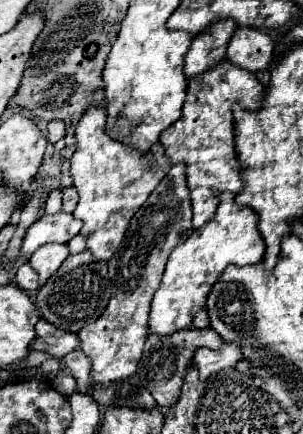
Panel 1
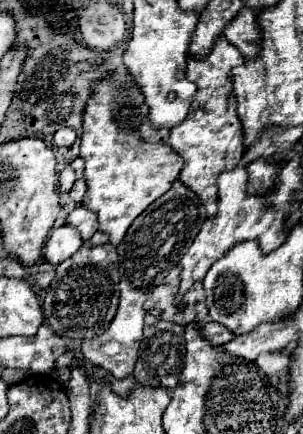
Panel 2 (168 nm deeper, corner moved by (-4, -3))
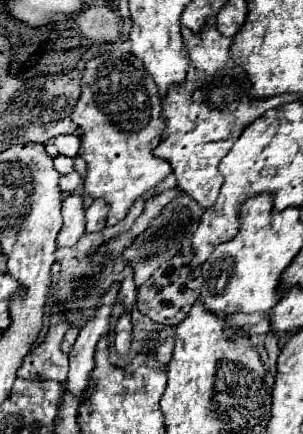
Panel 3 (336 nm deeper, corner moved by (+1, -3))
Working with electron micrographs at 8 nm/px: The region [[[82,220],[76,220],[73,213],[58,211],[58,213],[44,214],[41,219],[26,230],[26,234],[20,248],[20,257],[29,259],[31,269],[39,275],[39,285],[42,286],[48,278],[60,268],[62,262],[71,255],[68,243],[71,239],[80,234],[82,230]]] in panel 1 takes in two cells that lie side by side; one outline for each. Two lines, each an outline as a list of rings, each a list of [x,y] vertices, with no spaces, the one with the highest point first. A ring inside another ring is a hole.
[[[60,210],[58,213],[44,214],[26,230],[20,257],[28,259],[36,249],[48,243],[68,244],[80,234],[82,226],[82,220],[76,220],[73,213]]]
[[[48,243],[36,249],[29,259],[31,269],[39,275],[39,285],[42,286],[48,278],[60,268],[66,257],[71,255],[68,244]]]

